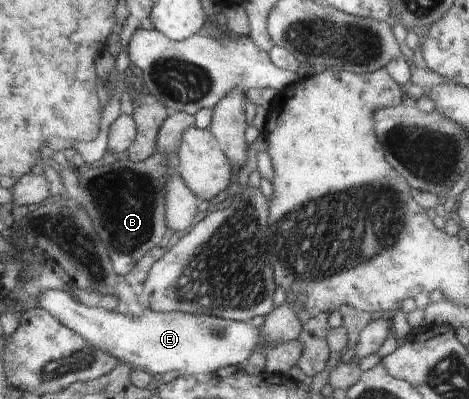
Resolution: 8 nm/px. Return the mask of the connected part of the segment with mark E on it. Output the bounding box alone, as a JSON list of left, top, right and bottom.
[39,289,263,376]

